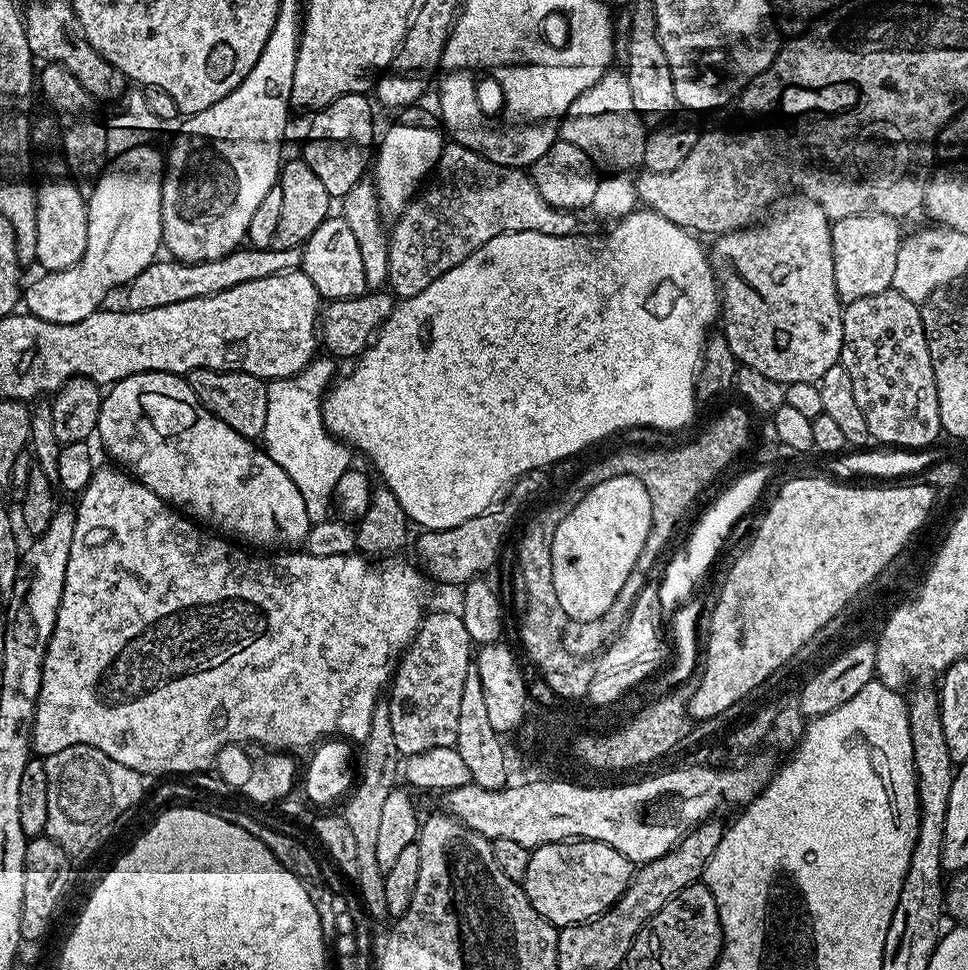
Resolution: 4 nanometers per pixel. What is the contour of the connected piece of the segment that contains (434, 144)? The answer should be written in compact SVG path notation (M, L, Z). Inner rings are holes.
M424 116L420 124L396 124L381 140L379 137L378 147L374 152L374 183L380 199L380 211L385 217L400 216L412 197L417 195L426 177L435 169L446 143L445 133L437 128L432 125L430 117Z

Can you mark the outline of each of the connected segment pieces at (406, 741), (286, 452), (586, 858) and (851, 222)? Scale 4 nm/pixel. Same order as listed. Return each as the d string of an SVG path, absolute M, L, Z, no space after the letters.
M429 611L423 617L406 649L404 665L401 668L399 665L391 681L392 697L387 697L386 703L390 710L390 727L394 729L394 742L401 757L455 745L458 706L462 702L466 674L474 660L474 645L470 634L466 634L464 617L452 612Z
M320 354L298 374L268 384L268 405L266 406L266 426L262 437L263 447L270 457L298 486L302 502L306 502L306 514L312 524L320 524L329 519L333 511L335 486L344 471L350 468L348 462L349 445L339 441L324 425L322 401L326 389L333 383L332 371L337 361Z
M597 840L583 841L584 856L579 856L572 846L545 844L528 857L522 887L526 898L551 924L567 926L582 924L604 915L612 905L620 901L620 895L628 889L634 875L634 865L614 846L606 846Z
M855 216L832 224L834 250L834 282L838 285L841 301L870 298L892 288L894 266L898 263L898 250L902 234L895 216Z

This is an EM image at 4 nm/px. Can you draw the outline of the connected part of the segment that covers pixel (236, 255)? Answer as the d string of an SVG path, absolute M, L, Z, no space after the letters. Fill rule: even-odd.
M244 246L236 249L230 253L230 255L224 256L222 259L208 260L206 263L183 264L180 261L165 261L166 262L157 260L152 263L126 286L124 292L124 294L126 294L125 307L129 311L141 312L144 309L172 305L174 302L188 301L190 298L194 297L213 296L216 293L221 293L222 290L229 289L230 286L241 285L242 282L257 281L258 278L276 276L280 272L295 271L299 269L303 263L303 251L300 248L278 251L272 248L263 249Z

